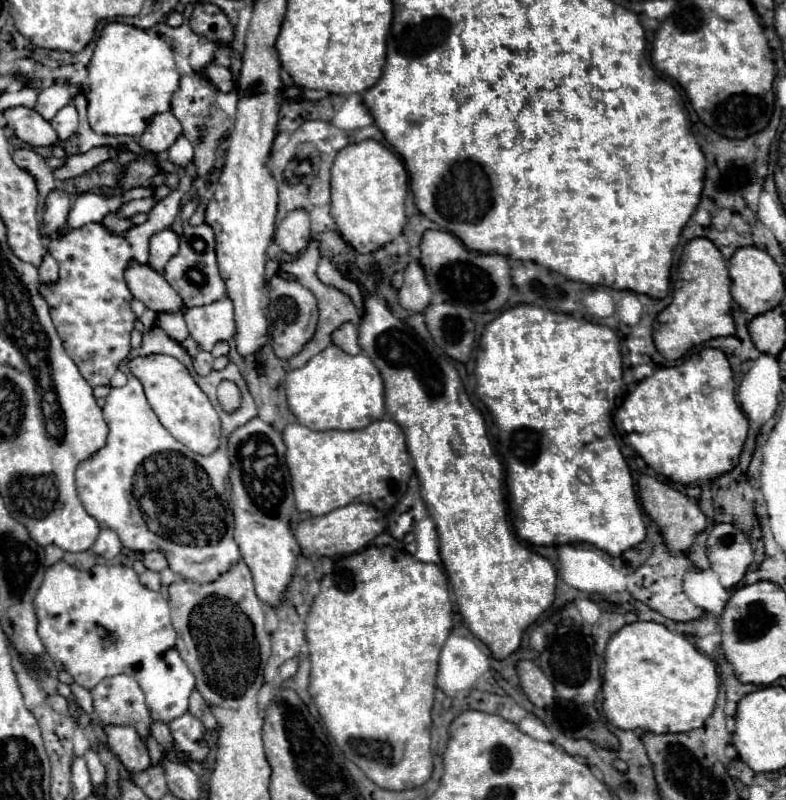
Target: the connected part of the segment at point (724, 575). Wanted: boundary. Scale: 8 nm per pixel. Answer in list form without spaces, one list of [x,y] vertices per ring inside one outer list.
[[[715,524],[707,538],[707,558],[719,574],[721,586],[731,590],[753,562],[753,550],[749,538],[733,524]]]

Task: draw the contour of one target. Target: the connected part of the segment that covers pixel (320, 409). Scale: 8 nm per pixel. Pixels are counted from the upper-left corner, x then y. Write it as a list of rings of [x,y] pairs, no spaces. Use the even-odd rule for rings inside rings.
[[[335,344],[313,356],[303,368],[291,370],[285,390],[297,422],[311,430],[359,430],[385,414],[383,378],[375,364],[365,354],[351,356]]]

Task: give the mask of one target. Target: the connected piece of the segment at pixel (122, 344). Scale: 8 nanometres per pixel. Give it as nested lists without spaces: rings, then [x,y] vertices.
[[[193,164],[189,168],[176,167],[175,172],[180,177],[175,190],[171,190],[167,198],[153,206],[145,224],[131,228],[127,234],[115,236],[103,224],[85,224],[81,228],[71,228],[63,236],[51,238],[47,242],[49,254],[59,264],[59,280],[55,284],[41,284],[39,294],[49,306],[57,334],[63,340],[63,348],[77,364],[81,376],[93,388],[107,386],[117,372],[119,362],[131,350],[129,338],[137,316],[131,310],[133,294],[127,288],[123,272],[127,270],[129,262],[149,262],[151,236],[171,226],[181,208],[181,198],[185,198],[185,194],[191,190],[195,180]]]

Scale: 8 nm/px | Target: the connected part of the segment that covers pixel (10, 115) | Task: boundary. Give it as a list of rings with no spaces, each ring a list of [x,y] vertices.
[[[23,106],[7,108],[3,116],[7,120],[7,126],[13,130],[13,134],[19,140],[27,142],[29,146],[35,148],[53,146],[57,142],[57,134],[51,128],[51,124],[31,108],[23,108]]]

